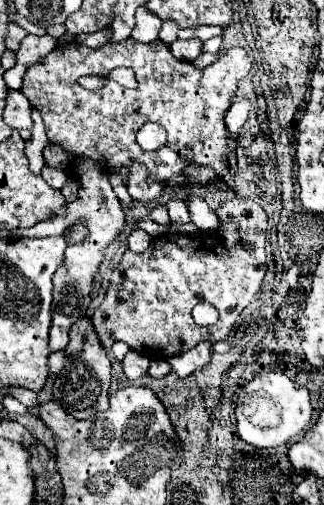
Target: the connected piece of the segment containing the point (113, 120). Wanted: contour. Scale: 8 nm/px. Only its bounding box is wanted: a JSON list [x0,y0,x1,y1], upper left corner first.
[22,39,252,185]

